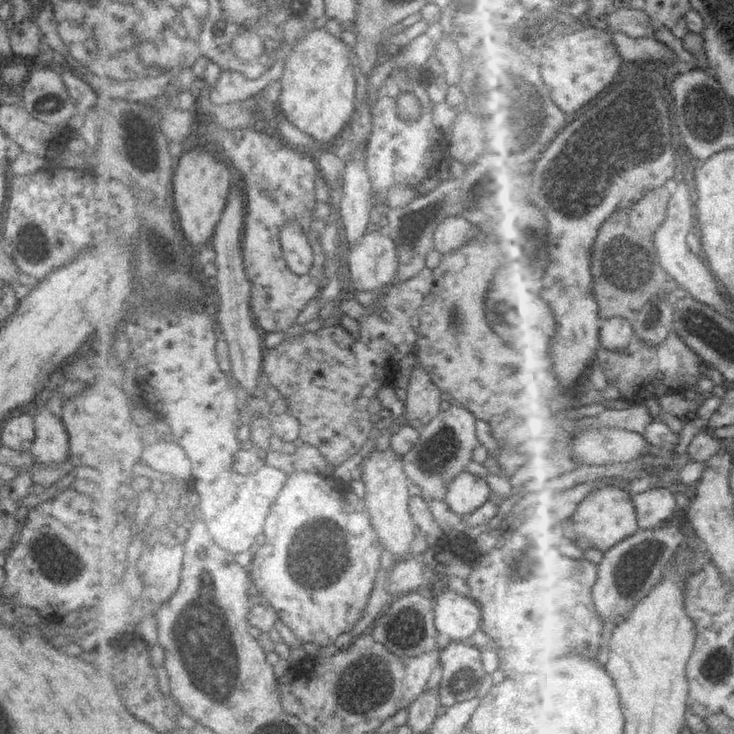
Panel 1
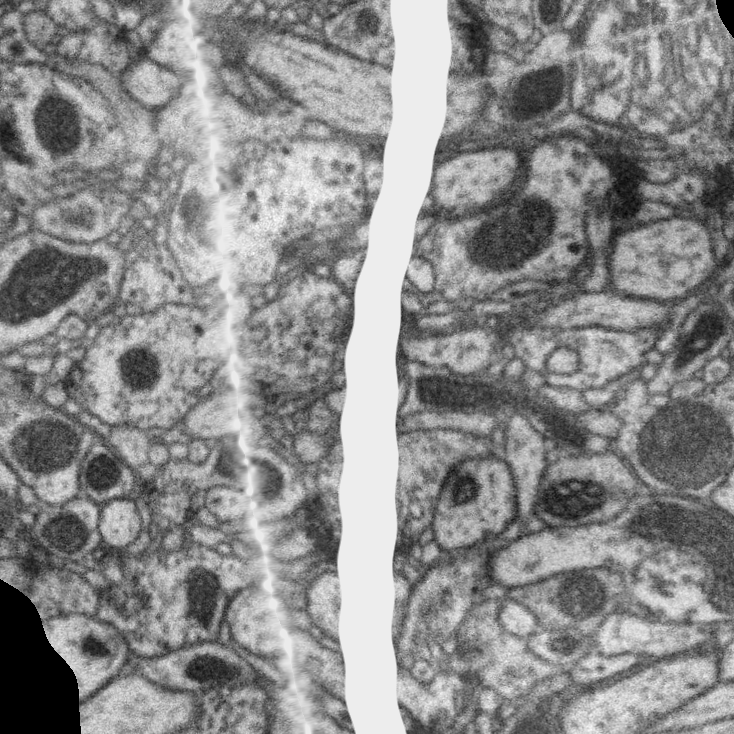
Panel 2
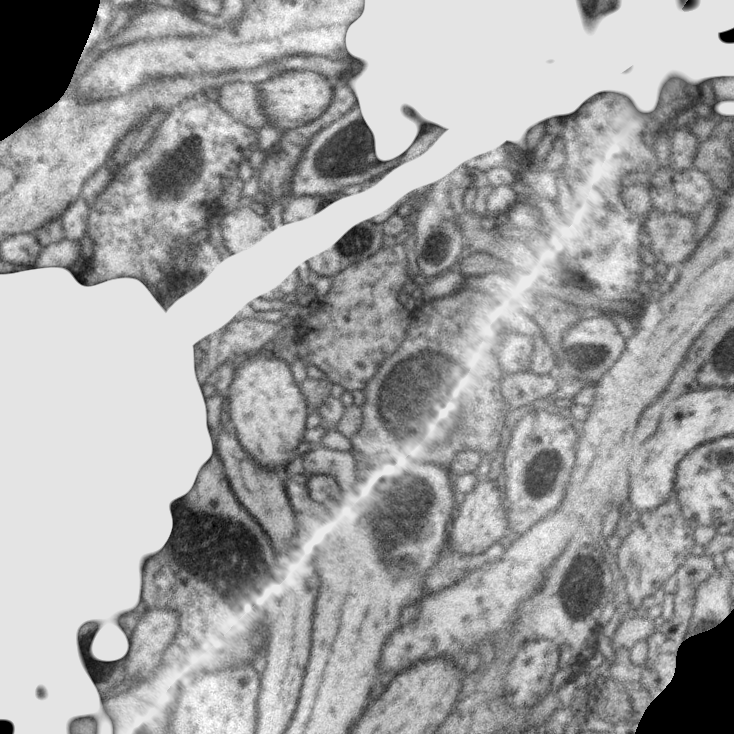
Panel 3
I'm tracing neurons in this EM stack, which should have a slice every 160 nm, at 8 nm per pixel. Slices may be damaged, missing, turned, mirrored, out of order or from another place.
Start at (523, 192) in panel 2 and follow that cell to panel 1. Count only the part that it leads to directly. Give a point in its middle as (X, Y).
(278, 180)

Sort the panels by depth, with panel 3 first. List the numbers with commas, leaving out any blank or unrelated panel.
3, 2, 1

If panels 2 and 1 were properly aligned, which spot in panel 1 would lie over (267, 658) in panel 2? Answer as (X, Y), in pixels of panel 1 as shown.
(637, 530)

